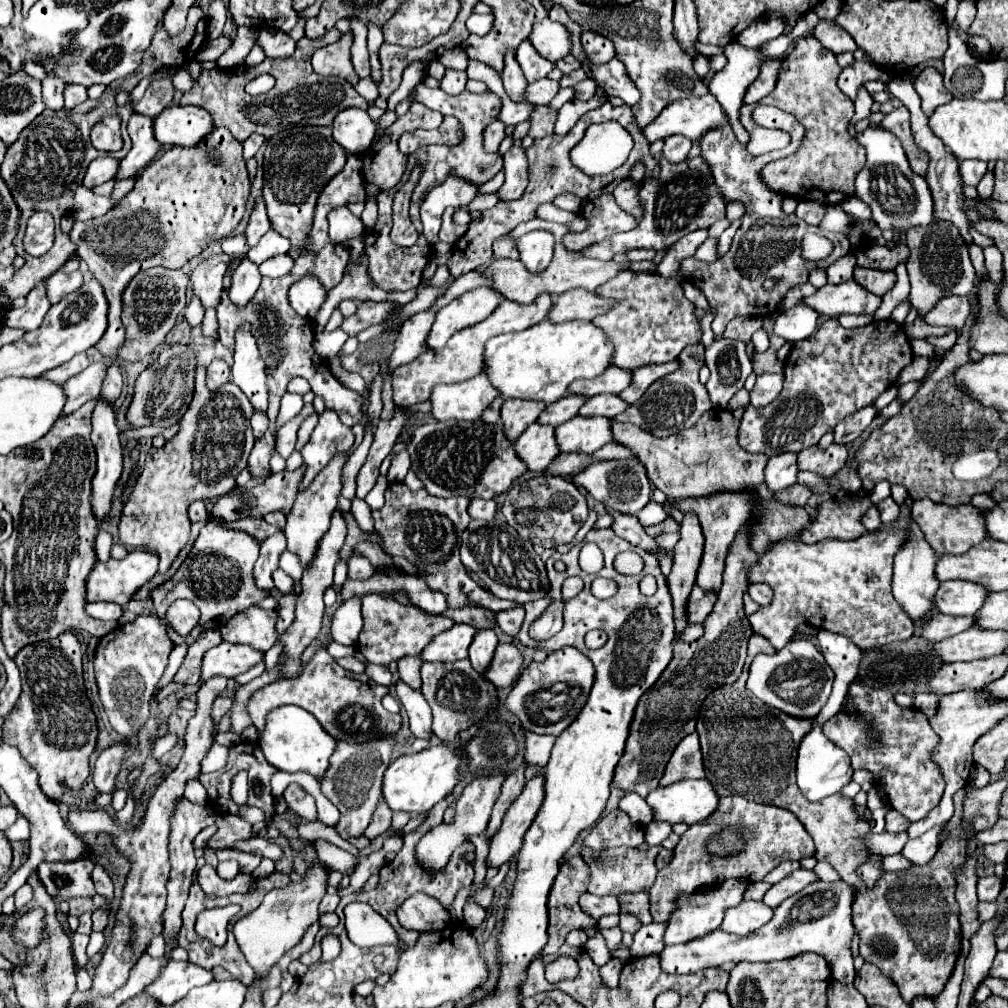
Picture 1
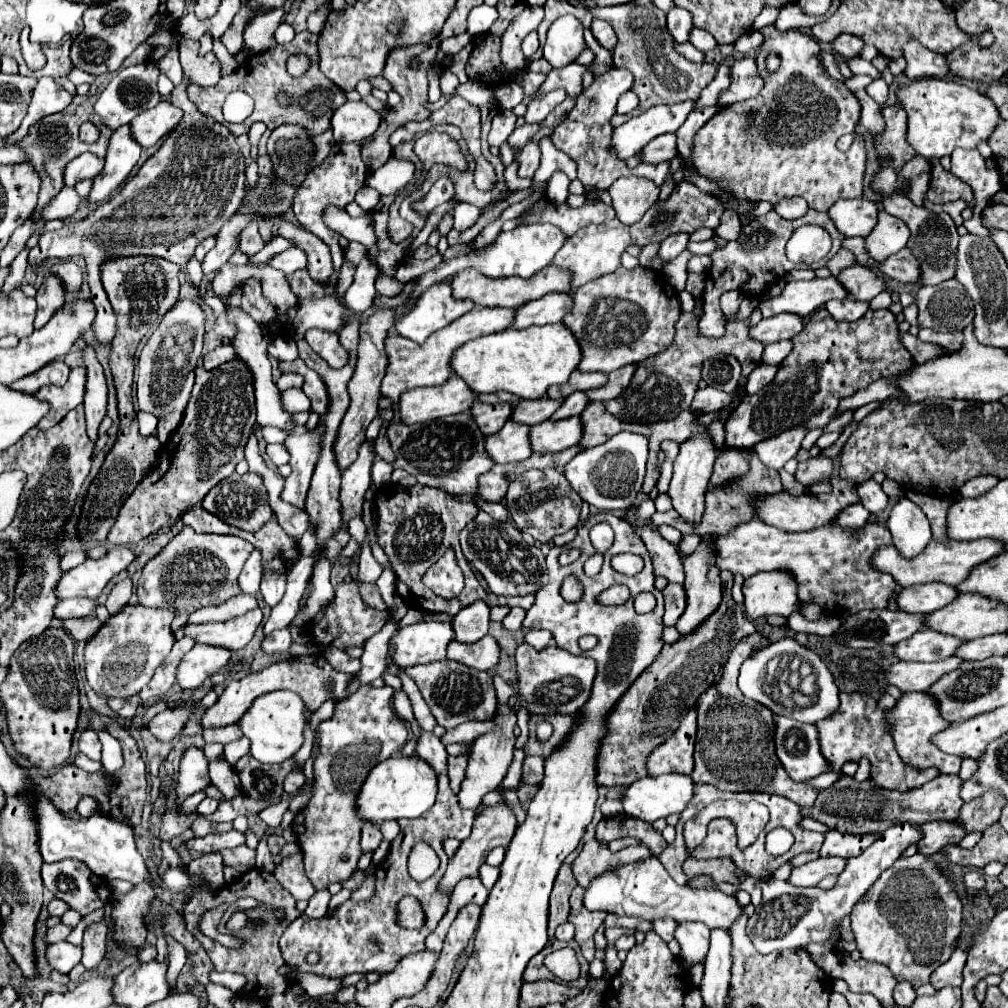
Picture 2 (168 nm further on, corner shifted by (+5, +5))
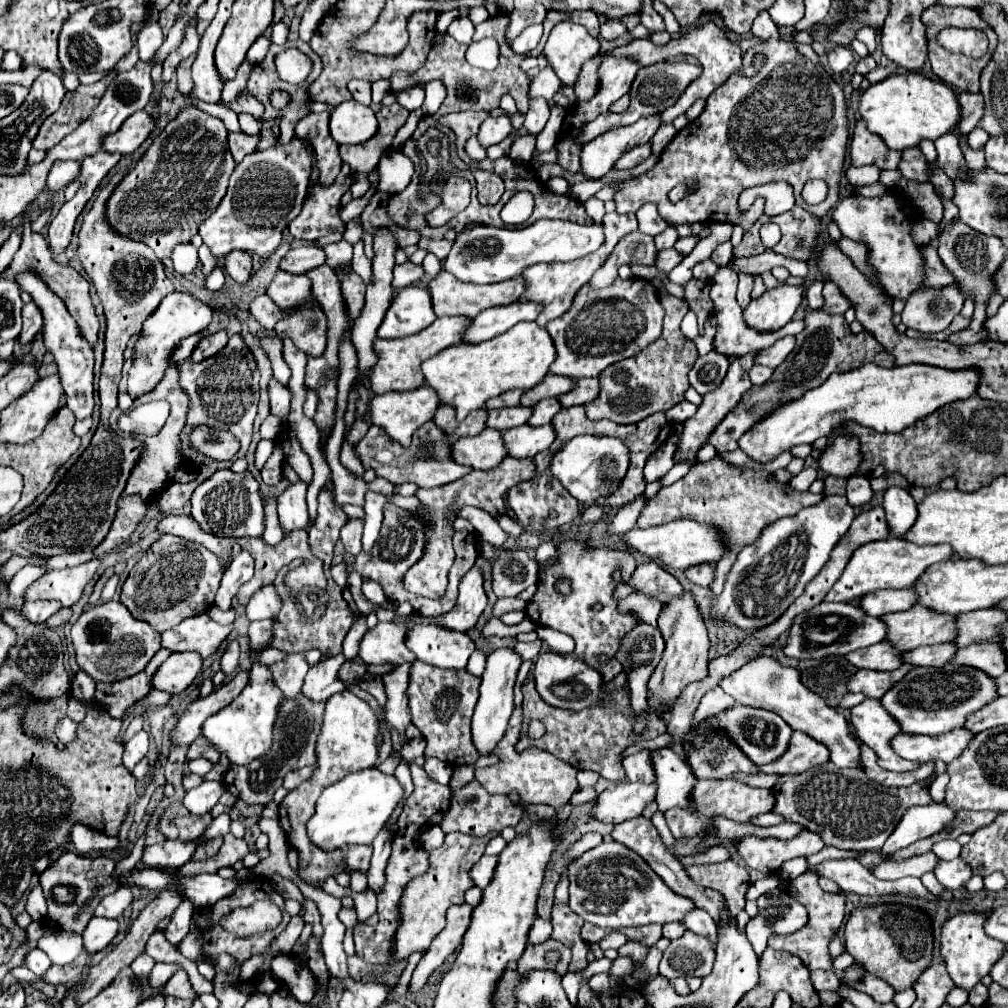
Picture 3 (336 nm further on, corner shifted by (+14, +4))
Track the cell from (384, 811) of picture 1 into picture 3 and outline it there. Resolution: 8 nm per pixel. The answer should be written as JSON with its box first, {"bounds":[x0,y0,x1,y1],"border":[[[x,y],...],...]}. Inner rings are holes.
{"bounds":[345,846,371,874],"border":[[[353,846],[345,848],[345,864],[349,872],[361,872],[367,874],[371,860],[371,846]]]}

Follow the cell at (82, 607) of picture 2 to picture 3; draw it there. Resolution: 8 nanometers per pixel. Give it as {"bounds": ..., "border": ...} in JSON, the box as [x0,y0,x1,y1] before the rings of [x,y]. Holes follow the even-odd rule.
{"bounds":[21,602,61,624],"border":[[[33,602],[33,604],[23,604],[21,616],[31,624],[43,624],[57,610],[61,610],[61,606],[55,602]]]}

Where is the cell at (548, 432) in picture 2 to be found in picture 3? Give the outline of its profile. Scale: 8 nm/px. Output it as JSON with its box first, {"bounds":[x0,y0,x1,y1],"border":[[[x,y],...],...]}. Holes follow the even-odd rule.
{"bounds":[503,424,555,458],"border":[[[551,424],[545,426],[517,426],[503,432],[503,446],[507,450],[507,456],[513,458],[531,458],[537,452],[549,448],[549,444],[555,440],[555,432]]]}

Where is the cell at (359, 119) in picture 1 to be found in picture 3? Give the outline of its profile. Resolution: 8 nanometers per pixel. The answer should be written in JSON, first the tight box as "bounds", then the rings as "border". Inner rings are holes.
{"bounds":[331,100,377,144],"border":[[[355,100],[341,102],[331,112],[331,136],[337,144],[363,144],[377,132],[377,118],[369,106]]]}

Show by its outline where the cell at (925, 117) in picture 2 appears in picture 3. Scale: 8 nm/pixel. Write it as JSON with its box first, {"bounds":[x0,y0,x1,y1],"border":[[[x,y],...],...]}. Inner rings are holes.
{"bounds":[859,72,959,152],"border":[[[905,72],[871,84],[859,100],[859,114],[869,132],[881,136],[889,148],[901,152],[917,146],[921,140],[937,140],[953,130],[959,120],[959,104],[955,92],[947,84],[929,80],[917,72]]]}

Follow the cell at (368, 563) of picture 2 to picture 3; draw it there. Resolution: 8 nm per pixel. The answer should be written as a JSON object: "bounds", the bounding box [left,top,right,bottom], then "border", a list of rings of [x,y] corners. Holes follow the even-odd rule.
{"bounds":[362,579,385,604],"border":[[[363,579],[362,592],[373,604],[383,604],[385,602],[385,594],[381,592],[381,586],[372,580]]]}

